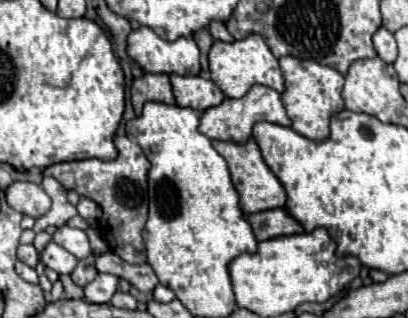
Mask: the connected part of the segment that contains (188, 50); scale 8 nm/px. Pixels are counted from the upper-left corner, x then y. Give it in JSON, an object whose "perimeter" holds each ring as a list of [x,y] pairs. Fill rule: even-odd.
{"perimeter":[[[142,26],[128,36],[128,56],[138,62],[144,72],[180,76],[200,74],[200,50],[190,36],[168,42]]]}

